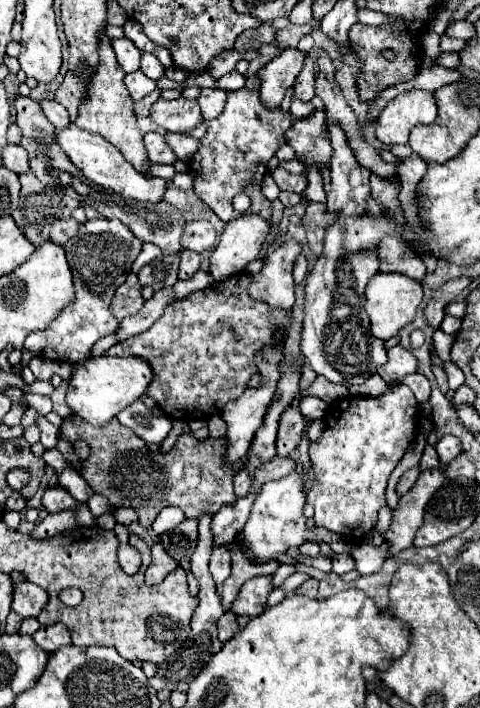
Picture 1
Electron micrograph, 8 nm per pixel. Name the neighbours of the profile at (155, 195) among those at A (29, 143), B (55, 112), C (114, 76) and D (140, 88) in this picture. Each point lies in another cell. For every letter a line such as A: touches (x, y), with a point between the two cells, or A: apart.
A: touches (62, 150)
B: touches (62, 127)
C: touches (114, 147)
D: apart

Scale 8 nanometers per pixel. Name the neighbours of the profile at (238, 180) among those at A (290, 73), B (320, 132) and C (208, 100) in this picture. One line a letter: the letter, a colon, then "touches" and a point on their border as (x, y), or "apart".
A: touches (260, 98)
B: touches (285, 130)
C: touches (222, 110)

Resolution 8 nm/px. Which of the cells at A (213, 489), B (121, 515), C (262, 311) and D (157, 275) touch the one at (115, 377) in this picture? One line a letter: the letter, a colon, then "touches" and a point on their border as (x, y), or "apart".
A: touches (91, 423)
B: apart
C: touches (137, 357)
D: apart

